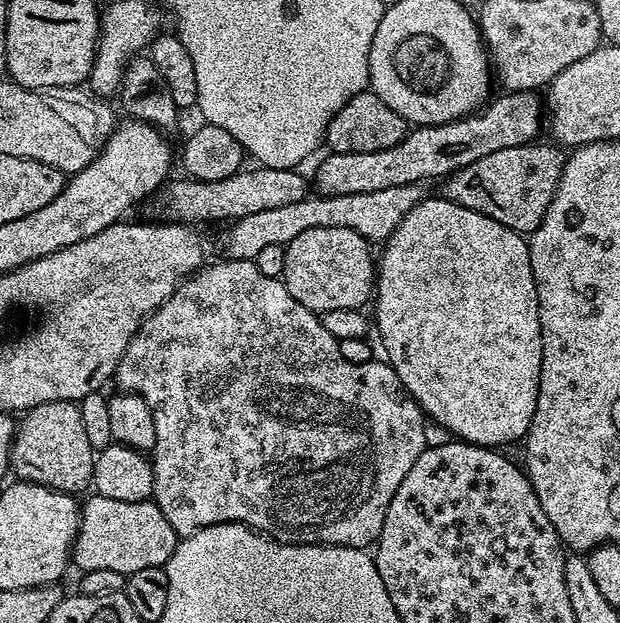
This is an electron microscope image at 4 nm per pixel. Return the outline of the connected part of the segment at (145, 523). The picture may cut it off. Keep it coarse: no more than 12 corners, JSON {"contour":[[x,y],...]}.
{"contour":[[151,500],[81,504],[79,570],[161,568],[177,537]]}

